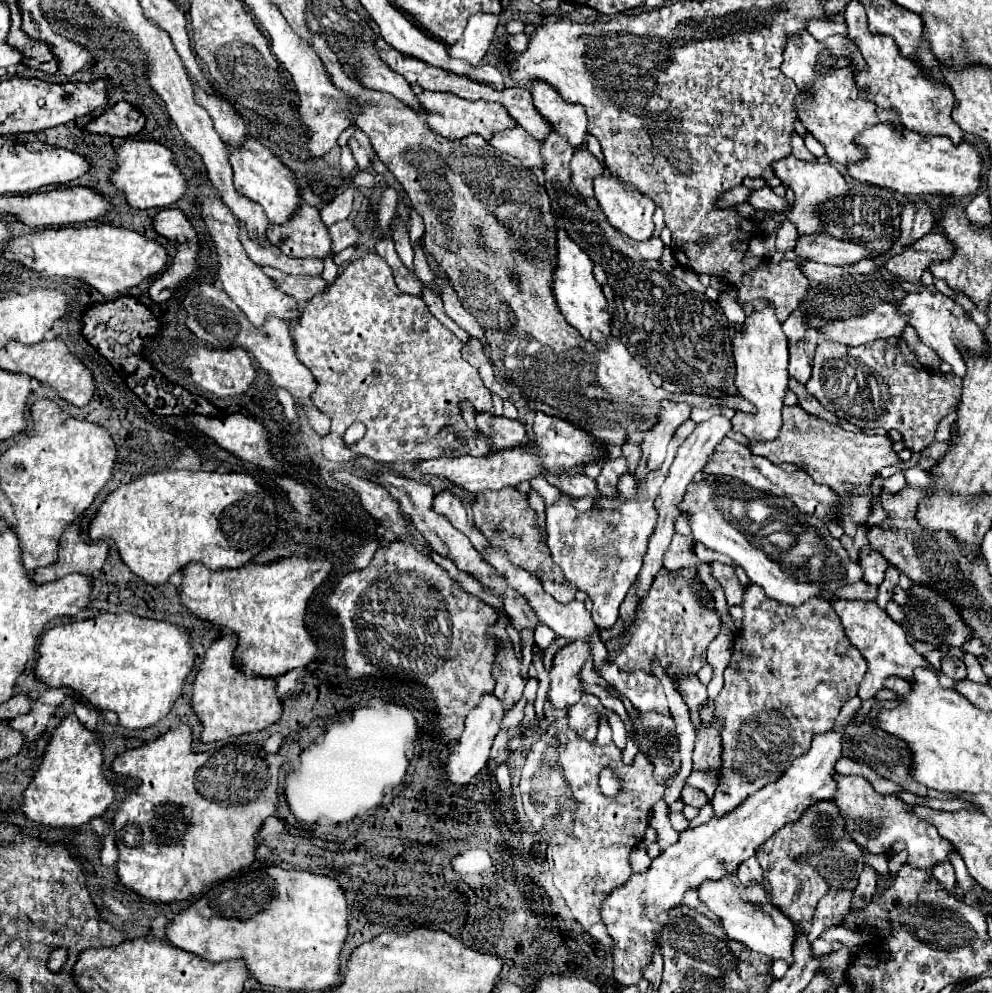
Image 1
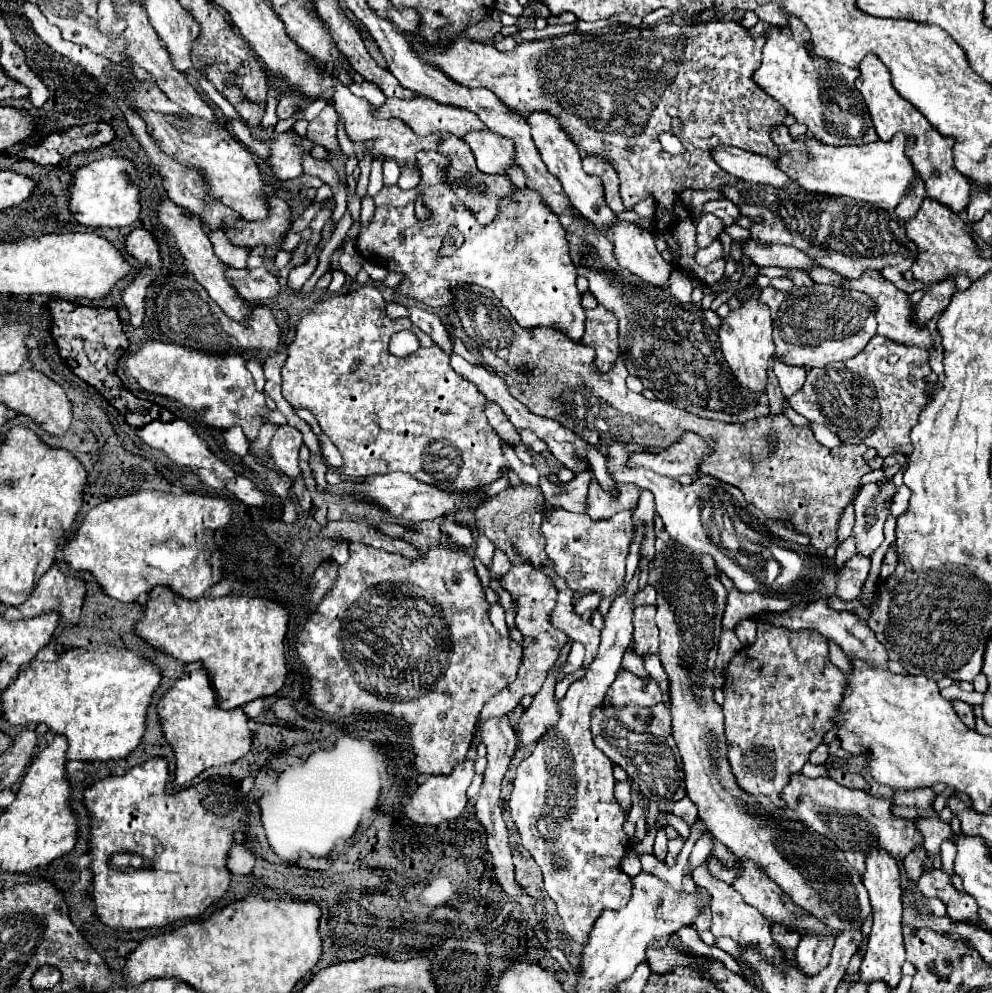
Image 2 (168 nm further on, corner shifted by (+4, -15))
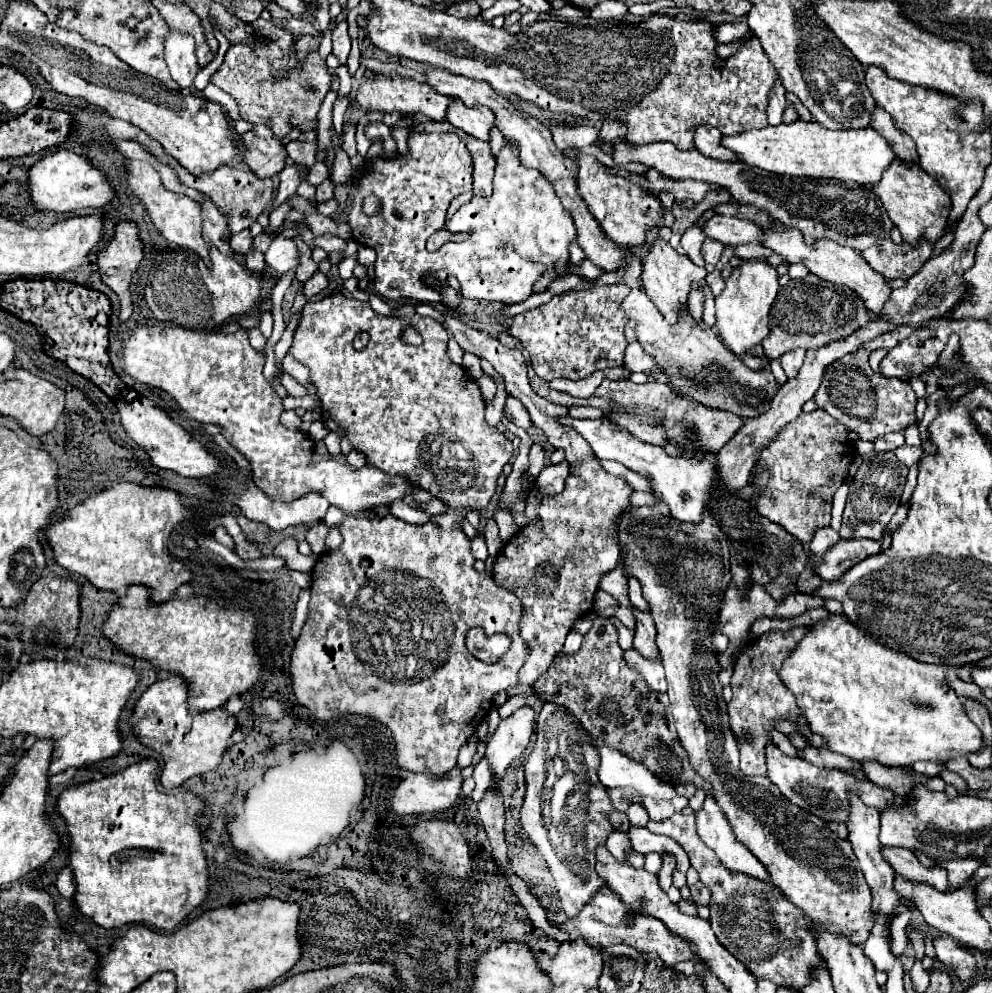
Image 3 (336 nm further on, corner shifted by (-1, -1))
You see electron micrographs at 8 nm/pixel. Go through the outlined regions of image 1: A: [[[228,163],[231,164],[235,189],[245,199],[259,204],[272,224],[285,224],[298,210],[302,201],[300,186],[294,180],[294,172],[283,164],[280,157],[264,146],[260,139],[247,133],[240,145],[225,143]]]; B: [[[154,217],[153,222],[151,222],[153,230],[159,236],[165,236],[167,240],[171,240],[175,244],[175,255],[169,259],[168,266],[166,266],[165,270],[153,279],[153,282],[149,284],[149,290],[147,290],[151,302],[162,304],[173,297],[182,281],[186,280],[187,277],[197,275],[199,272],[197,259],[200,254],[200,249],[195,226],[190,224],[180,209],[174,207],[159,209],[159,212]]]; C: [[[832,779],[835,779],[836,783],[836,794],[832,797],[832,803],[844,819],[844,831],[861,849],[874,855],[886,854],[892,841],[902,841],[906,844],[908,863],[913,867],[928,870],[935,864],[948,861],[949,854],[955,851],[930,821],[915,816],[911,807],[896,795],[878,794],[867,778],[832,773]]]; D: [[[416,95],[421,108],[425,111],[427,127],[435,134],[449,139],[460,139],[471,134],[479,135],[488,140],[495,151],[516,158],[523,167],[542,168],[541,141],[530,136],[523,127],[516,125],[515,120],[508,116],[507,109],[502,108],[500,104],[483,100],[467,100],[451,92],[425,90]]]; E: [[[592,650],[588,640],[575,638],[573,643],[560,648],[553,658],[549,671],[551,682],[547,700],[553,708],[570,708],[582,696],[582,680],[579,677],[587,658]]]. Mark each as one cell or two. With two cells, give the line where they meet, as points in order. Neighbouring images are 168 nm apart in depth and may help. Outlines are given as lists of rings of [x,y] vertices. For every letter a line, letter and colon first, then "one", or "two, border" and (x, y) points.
A: one
B: one
C: one
D: two, border (516, 126), (495, 131), (488, 139)
E: one

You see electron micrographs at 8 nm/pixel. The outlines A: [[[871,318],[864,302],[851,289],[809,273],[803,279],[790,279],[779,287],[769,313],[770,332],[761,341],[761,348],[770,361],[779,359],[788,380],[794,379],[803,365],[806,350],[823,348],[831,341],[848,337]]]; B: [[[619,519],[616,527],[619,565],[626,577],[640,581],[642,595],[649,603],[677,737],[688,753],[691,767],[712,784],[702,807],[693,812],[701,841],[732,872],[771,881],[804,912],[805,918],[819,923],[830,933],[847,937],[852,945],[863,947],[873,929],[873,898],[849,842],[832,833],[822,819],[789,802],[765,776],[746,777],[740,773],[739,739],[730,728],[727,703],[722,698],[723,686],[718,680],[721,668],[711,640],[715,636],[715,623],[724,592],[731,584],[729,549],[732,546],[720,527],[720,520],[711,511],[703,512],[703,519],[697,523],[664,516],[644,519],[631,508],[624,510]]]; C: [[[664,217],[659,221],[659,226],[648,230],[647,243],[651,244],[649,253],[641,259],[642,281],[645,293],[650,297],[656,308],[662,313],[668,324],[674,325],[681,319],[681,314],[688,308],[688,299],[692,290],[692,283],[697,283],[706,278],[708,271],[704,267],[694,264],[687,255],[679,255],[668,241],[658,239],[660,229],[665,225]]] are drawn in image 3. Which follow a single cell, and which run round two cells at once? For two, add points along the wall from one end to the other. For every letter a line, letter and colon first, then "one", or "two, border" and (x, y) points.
A: two, border (805, 350), (801, 347), (792, 348), (778, 358)
B: two, border (710, 793), (710, 796), (726, 817), (733, 834), (757, 858), (771, 880)
C: one

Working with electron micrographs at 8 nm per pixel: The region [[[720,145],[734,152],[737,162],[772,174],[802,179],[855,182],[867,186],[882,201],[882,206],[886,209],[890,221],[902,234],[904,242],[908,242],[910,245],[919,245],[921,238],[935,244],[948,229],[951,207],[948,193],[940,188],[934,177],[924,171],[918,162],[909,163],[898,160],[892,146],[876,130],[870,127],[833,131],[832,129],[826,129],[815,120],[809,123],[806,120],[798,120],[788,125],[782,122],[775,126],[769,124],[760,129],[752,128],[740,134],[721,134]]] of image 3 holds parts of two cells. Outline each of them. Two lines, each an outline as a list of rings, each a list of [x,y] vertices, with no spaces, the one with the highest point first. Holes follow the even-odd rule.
[[[815,120],[752,128],[740,134],[721,134],[720,145],[735,153],[737,162],[780,176],[855,182],[867,187],[880,181],[897,155],[876,130],[826,129]]]
[[[895,158],[888,169],[885,169],[880,181],[868,188],[882,201],[886,214],[902,234],[904,242],[916,246],[921,238],[925,238],[935,244],[946,233],[951,207],[950,196],[918,162],[909,163]]]

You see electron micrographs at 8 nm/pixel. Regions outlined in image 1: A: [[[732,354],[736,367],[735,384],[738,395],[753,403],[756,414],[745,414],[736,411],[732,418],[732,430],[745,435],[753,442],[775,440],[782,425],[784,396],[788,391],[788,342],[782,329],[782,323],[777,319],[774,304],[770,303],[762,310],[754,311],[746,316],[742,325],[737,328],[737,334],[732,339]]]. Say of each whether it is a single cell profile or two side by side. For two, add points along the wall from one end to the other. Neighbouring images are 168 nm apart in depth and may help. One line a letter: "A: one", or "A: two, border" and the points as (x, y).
A: one

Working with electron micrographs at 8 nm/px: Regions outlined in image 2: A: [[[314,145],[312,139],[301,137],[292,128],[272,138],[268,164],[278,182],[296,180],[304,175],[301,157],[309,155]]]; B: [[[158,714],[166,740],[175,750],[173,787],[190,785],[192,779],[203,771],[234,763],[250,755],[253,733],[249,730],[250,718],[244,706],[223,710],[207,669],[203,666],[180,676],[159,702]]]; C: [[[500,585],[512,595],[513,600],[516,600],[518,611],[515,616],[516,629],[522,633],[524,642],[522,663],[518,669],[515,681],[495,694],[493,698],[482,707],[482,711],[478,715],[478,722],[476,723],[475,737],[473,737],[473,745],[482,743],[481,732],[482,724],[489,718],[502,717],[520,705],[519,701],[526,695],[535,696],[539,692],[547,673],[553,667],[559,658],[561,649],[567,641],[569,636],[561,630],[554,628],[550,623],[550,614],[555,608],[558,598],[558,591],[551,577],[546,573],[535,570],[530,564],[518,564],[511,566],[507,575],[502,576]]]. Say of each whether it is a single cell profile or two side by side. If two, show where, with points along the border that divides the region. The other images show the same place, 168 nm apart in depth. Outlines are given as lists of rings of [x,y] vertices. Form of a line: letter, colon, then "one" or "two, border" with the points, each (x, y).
A: one
B: one
C: one

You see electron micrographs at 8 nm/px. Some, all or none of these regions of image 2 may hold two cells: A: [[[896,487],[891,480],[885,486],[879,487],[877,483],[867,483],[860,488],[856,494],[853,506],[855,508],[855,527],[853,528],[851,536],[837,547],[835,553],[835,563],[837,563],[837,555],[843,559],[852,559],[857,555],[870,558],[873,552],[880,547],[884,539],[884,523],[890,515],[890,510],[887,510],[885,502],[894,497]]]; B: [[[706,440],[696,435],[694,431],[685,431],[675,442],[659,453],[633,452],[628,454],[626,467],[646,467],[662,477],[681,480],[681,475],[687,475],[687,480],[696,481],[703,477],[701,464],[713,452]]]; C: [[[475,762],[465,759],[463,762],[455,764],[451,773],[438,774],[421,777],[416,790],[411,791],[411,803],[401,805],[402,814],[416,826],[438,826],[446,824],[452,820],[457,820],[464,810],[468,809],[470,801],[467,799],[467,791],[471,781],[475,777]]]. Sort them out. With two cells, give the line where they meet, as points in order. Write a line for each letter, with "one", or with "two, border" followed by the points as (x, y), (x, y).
A: one
B: one
C: one

